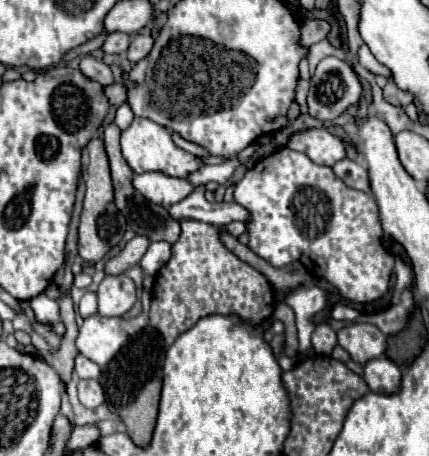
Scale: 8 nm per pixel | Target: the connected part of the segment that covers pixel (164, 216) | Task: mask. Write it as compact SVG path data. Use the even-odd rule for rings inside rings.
M109 124L109 126L105 128L103 142L105 142L105 150L107 150L107 156L109 156L109 164L111 164L111 178L113 178L113 188L115 188L115 206L117 206L117 210L125 216L127 226L129 226L137 236L145 236L145 238L149 238L151 242L165 240L165 242L169 242L169 244L175 244L175 242L179 240L179 234L181 234L179 222L177 222L175 218L171 218L169 208L145 200L145 198L133 188L133 170L131 170L131 166L125 162L125 158L121 156L119 136L121 136L121 130L117 128L117 124Z

